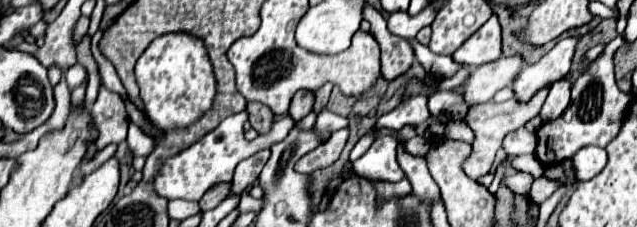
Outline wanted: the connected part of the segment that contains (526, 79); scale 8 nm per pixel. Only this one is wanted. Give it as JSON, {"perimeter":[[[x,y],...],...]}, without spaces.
{"perimeter":[[[578,37],[560,39],[552,51],[548,51],[538,63],[526,65],[514,81],[514,93],[518,99],[528,101],[540,87],[562,79],[572,65],[572,57],[578,47]]]}

